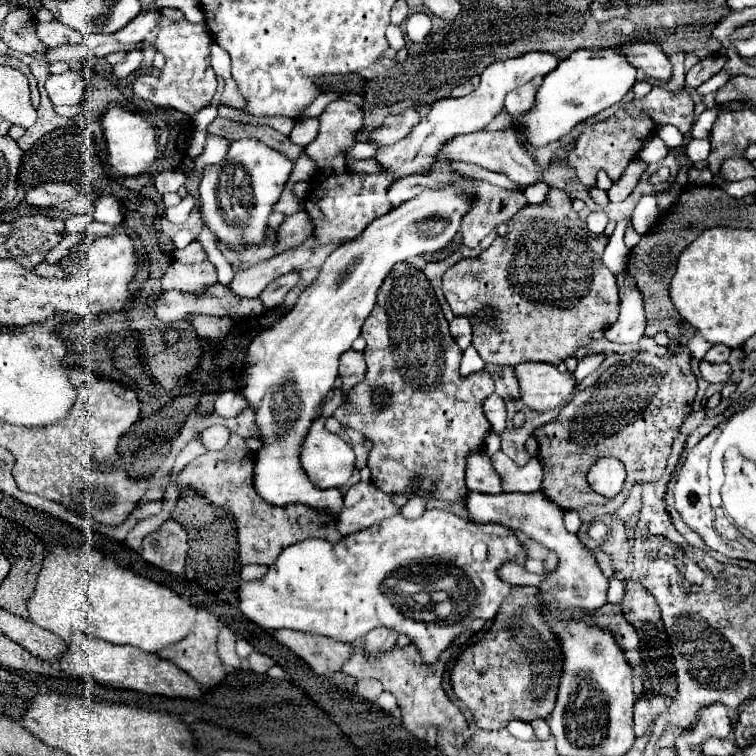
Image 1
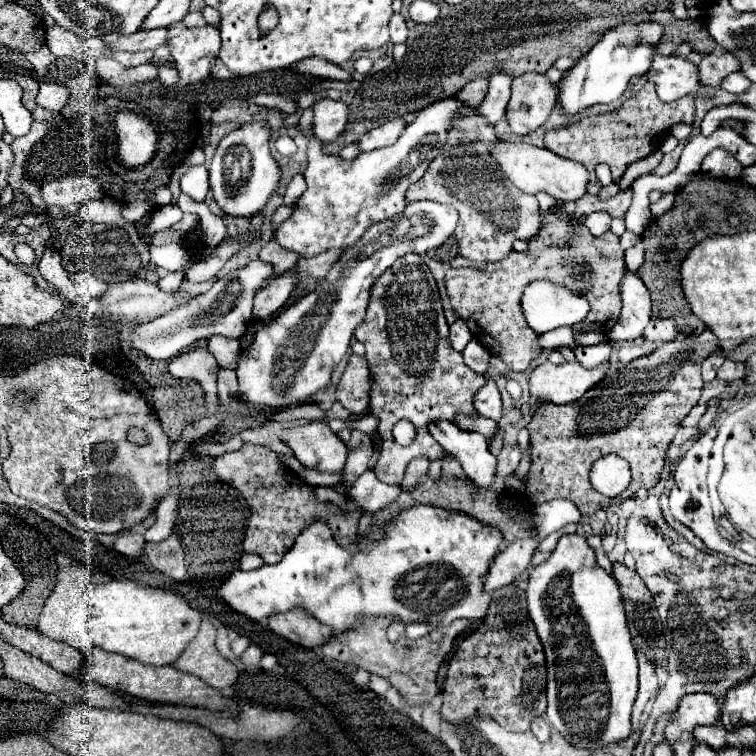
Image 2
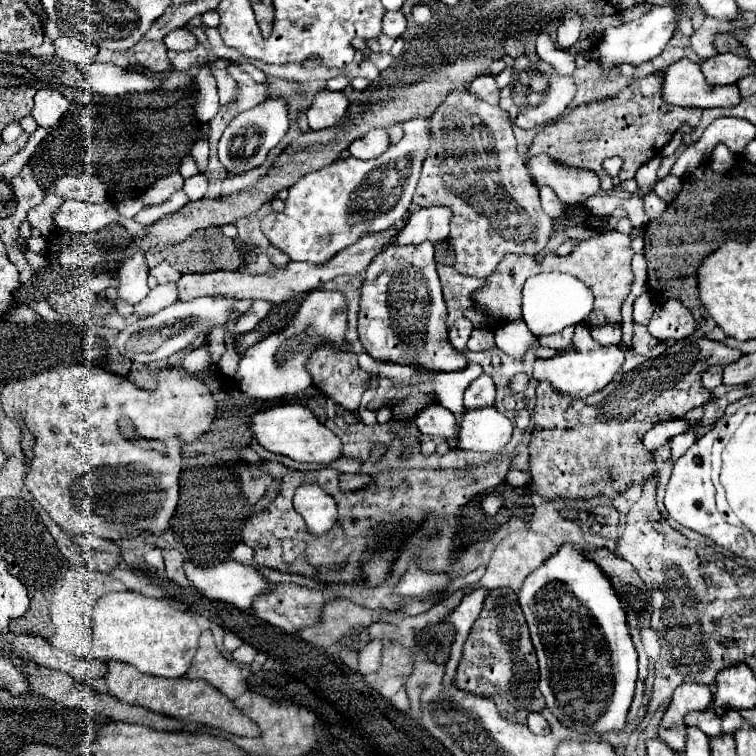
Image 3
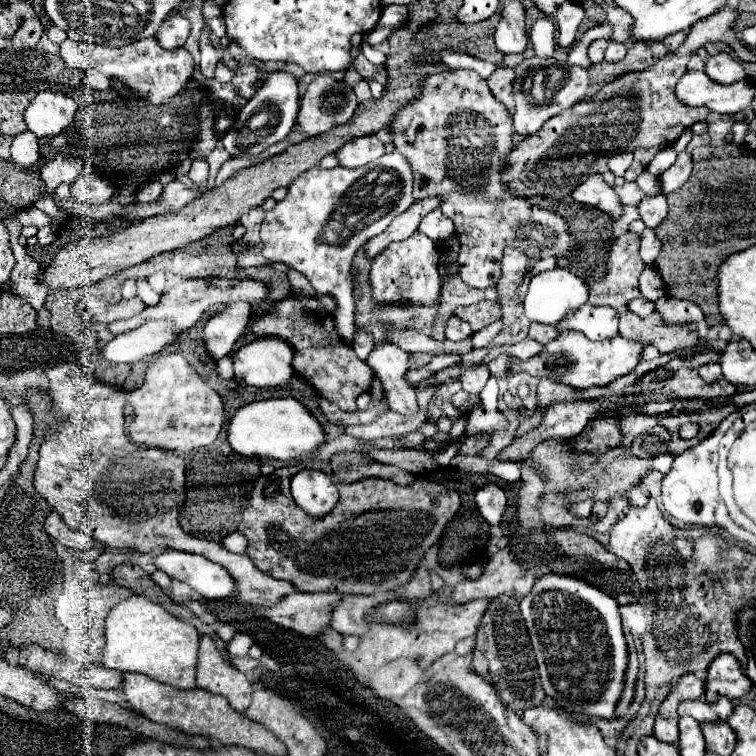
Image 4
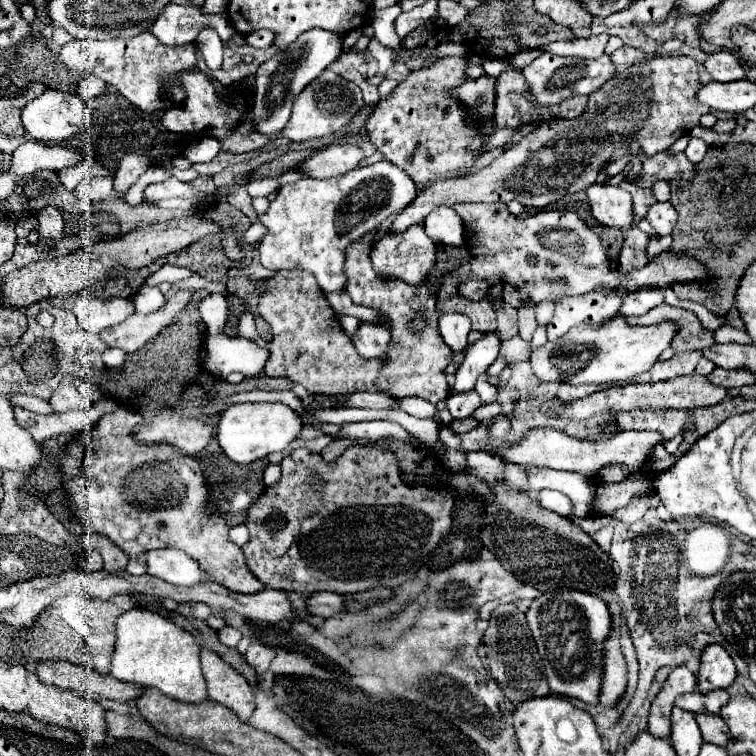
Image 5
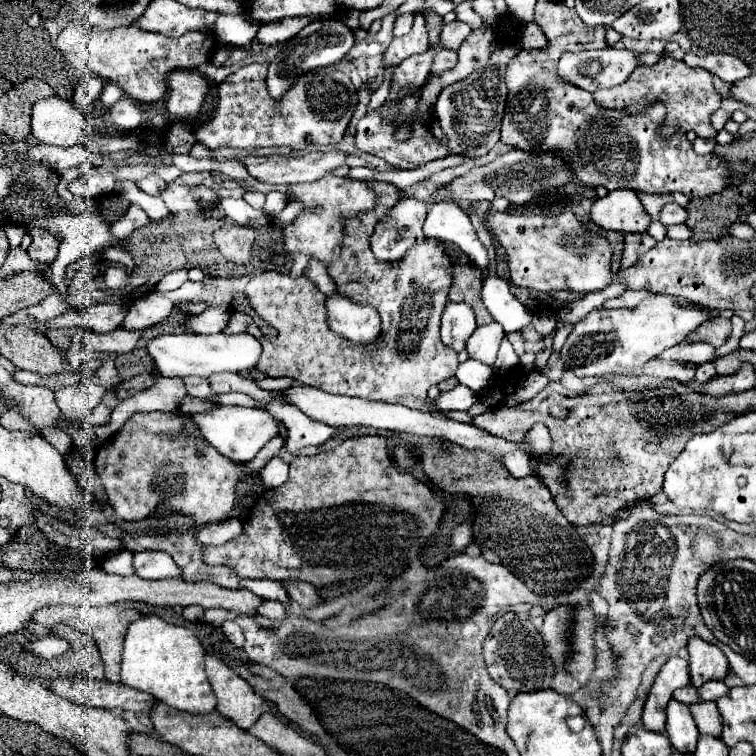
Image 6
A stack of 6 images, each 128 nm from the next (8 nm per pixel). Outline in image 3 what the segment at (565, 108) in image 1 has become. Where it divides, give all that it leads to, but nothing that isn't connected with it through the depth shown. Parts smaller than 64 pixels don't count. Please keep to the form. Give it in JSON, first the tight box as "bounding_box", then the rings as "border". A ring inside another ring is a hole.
{"bounding_box":[598,4,680,70],"border":[[[652,4],[648,14],[640,16],[638,20],[604,30],[600,44],[598,44],[602,68],[604,70],[618,68],[622,62],[628,62],[632,66],[640,66],[644,62],[650,62],[654,56],[658,56],[664,50],[664,46],[668,44],[668,40],[672,38],[674,30],[676,30],[678,22],[680,22],[680,4],[676,4],[676,6],[674,4],[664,4],[664,6]]]}

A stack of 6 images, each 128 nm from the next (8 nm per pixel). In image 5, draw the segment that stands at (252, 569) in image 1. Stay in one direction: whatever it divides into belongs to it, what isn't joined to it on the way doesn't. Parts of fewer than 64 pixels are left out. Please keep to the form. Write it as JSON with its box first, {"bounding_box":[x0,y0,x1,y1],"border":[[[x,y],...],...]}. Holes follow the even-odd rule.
{"bounding_box":[230,524,248,546],"border":[[[238,524],[238,526],[230,528],[230,542],[238,544],[238,546],[244,546],[244,542],[248,542],[248,528],[246,528],[246,524]]]}

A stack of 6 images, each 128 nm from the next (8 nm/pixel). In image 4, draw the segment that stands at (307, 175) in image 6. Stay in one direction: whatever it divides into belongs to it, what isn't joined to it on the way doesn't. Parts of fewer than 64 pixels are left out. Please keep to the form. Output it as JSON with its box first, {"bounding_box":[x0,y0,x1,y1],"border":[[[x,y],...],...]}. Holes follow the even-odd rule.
{"bounding_box":[336,136,384,168],"border":[[[360,136],[358,140],[350,140],[336,152],[342,168],[360,168],[370,164],[372,160],[384,154],[384,144],[376,136]]]}

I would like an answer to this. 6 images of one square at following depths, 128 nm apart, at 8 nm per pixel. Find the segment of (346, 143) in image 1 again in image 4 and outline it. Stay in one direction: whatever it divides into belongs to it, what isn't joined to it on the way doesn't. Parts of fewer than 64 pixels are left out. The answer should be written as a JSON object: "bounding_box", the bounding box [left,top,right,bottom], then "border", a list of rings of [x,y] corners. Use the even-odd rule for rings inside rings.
{"bounding_box":[296,74,358,136],"border":[[[320,74],[320,76],[316,76],[316,80],[312,80],[308,84],[306,94],[300,100],[300,110],[298,110],[296,122],[298,122],[298,126],[302,128],[304,134],[318,136],[318,134],[324,134],[324,132],[332,130],[334,126],[346,124],[352,118],[356,106],[358,106],[356,94],[346,82],[336,80],[336,78],[328,76],[328,74]]]}

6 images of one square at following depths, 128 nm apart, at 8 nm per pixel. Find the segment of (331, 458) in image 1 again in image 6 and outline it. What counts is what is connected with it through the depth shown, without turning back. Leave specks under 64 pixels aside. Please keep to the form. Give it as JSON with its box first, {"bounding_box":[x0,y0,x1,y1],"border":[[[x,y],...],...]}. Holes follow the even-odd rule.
{"bounding_box":[190,406,278,462],"border":[[[218,406],[208,412],[190,414],[194,424],[198,424],[202,436],[226,458],[236,462],[252,460],[258,450],[278,434],[278,422],[264,410],[242,408],[242,406]]]}

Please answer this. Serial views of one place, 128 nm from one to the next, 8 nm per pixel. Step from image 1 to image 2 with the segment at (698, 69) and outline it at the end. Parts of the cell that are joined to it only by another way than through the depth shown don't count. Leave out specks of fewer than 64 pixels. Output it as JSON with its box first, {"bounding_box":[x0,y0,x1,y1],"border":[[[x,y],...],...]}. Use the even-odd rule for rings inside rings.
{"bounding_box":[698,52,740,86],"border":[[[712,52],[712,54],[706,54],[702,58],[702,62],[698,64],[700,68],[700,80],[702,84],[708,84],[708,86],[720,86],[722,80],[732,74],[732,72],[738,72],[740,70],[740,58],[726,52]]]}

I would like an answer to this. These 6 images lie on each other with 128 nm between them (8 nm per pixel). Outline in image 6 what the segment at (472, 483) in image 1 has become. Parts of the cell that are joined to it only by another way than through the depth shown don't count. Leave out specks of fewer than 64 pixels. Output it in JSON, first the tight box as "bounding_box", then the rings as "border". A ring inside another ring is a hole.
{"bounding_box":[326,292,380,344],"border":[[[340,292],[326,298],[326,318],[328,328],[348,340],[370,344],[380,336],[380,316],[376,308],[354,302]]]}

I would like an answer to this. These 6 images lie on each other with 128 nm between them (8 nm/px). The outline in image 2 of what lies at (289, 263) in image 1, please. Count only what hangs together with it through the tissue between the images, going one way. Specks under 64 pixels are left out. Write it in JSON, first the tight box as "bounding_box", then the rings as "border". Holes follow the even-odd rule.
{"bounding_box":[130,260,272,360],"border":[[[252,260],[246,268],[226,274],[224,278],[216,280],[210,290],[196,296],[188,304],[180,306],[178,310],[164,314],[148,324],[136,326],[130,338],[130,346],[138,352],[142,352],[148,358],[154,360],[170,360],[182,350],[186,350],[190,344],[198,340],[206,340],[208,336],[226,336],[226,338],[240,338],[246,330],[246,324],[250,322],[252,312],[252,298],[254,290],[268,280],[272,274],[272,266],[262,260]]]}

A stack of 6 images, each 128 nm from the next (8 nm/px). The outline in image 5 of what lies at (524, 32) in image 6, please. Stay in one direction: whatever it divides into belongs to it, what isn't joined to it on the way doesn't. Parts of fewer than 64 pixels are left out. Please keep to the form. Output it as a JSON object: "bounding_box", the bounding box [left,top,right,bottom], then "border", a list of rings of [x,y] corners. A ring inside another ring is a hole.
{"bounding_box":[540,32,608,58],"border":[[[608,32],[600,36],[590,36],[588,40],[556,40],[542,44],[540,50],[552,52],[558,56],[580,56],[580,58],[600,58],[608,42]]]}

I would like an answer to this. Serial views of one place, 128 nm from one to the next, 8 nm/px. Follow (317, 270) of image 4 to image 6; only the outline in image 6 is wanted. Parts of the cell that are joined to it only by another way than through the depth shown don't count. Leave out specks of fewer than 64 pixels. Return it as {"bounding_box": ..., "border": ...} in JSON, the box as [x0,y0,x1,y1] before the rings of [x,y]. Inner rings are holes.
{"bounding_box":[218,174,376,278],"border":[[[326,174],[320,180],[314,180],[308,184],[290,186],[288,196],[302,200],[306,206],[320,204],[320,210],[302,212],[290,226],[284,226],[284,246],[292,258],[290,276],[293,278],[299,278],[303,274],[310,258],[316,258],[324,264],[332,264],[332,260],[338,260],[340,240],[344,236],[342,234],[344,218],[352,218],[358,212],[368,212],[376,208],[376,194],[370,192],[364,182],[348,180],[348,178],[334,178],[332,174]],[[220,198],[220,200],[218,200],[218,206],[224,210],[224,214],[226,214],[228,218],[232,218],[232,220],[238,222],[238,224],[246,224],[246,222],[252,220],[252,218],[262,218],[262,216],[266,216],[264,210],[254,210],[254,208],[248,206],[242,198],[240,198],[240,200]]]}

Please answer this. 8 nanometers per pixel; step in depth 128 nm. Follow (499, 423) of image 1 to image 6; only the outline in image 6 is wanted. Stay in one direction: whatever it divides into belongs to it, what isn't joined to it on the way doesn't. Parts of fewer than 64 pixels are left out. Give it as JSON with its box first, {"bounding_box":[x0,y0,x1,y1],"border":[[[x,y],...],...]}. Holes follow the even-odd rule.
{"bounding_box":[428,322,504,412],"border":[[[492,322],[486,326],[478,326],[474,330],[474,334],[470,336],[466,350],[468,350],[470,358],[482,360],[486,364],[494,364],[502,338],[504,338],[504,330],[500,324]],[[456,386],[450,392],[440,392],[436,402],[428,402],[430,412],[450,412],[450,410],[468,410],[476,402],[476,394],[468,386]]]}

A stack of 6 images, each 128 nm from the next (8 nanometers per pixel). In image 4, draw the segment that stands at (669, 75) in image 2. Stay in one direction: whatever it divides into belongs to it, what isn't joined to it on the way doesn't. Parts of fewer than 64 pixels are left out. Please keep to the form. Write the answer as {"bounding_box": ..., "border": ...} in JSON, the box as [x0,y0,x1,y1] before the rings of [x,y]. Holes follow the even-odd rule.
{"bounding_box":[676,70,754,114],"border":[[[688,70],[676,86],[676,96],[680,96],[686,106],[706,106],[712,112],[736,114],[750,106],[754,86],[746,80],[722,86],[710,80],[704,72]]]}

